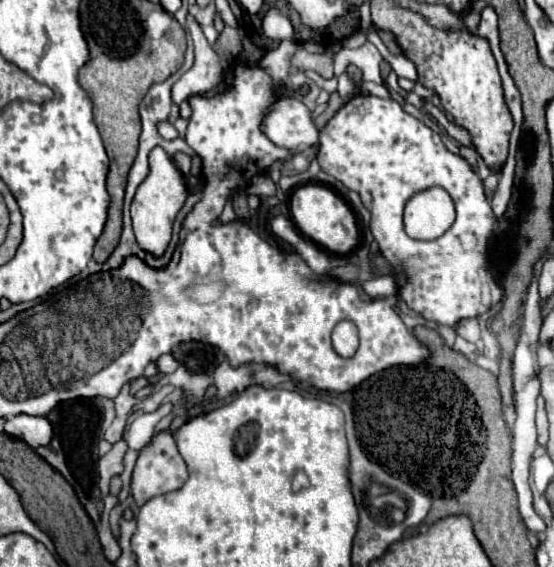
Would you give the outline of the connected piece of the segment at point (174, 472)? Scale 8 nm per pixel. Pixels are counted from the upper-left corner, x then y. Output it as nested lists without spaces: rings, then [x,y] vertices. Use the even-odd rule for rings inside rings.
[[[160,431],[152,437],[152,441],[140,451],[136,465],[134,465],[134,473],[132,473],[132,481],[130,481],[130,493],[134,497],[134,503],[138,507],[142,507],[148,499],[152,499],[154,495],[160,493],[170,493],[180,489],[184,483],[188,481],[188,471],[186,471],[186,463],[182,461],[174,437],[170,431]]]

